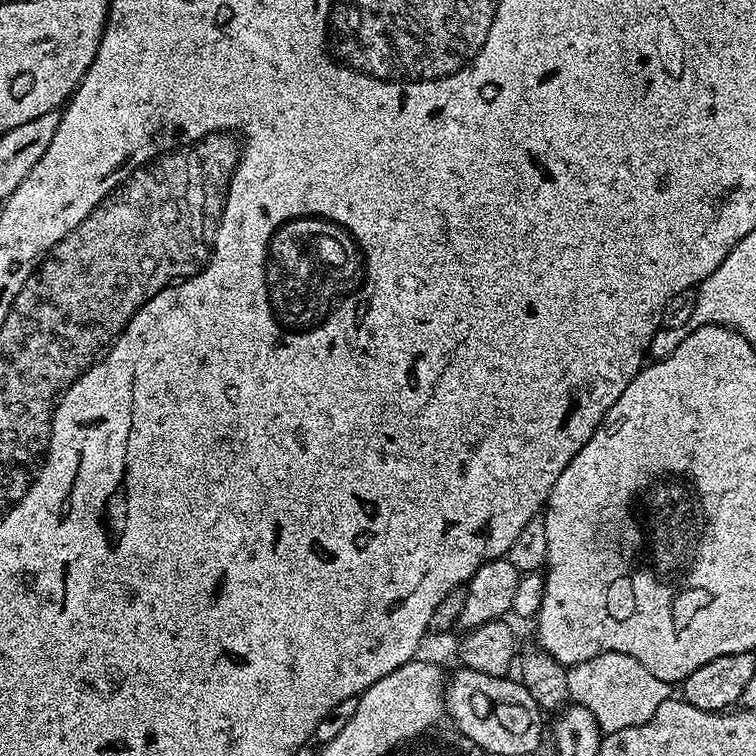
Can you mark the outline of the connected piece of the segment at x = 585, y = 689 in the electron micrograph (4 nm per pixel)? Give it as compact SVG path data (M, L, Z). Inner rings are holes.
M603 652L581 664L568 668L568 694L573 705L590 710L604 734L626 730L626 726L642 726L673 695L673 685L654 678L638 658L617 652Z

